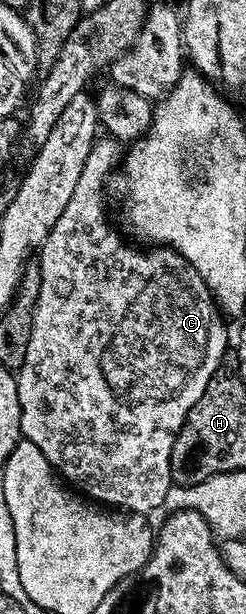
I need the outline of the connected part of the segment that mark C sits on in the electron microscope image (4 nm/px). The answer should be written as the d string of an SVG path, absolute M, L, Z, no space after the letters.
M110 136L96 137L93 148L89 152L89 160L85 160L85 168L81 168L77 188L73 188L73 196L69 196L69 204L65 204L65 212L57 216L57 224L53 224L49 236L43 241L38 251L41 292L37 296L37 312L33 316L33 336L29 336L29 352L25 352L25 364L21 364L21 368L17 371L19 403L21 404L21 434L26 441L37 444L37 448L41 448L49 464L54 466L56 471L76 491L82 492L88 499L107 508L150 515L151 510L157 508L159 510L164 505L166 493L173 485L171 457L175 438L183 427L183 422L187 419L187 414L193 408L193 404L201 400L213 372L217 372L217 368L228 353L229 338L227 342L226 326L228 323L216 304L211 290L205 284L205 280L201 280L197 268L193 268L193 264L185 260L185 256L181 256L176 250L162 244L154 248L143 248L147 250L138 250L137 247L130 246L111 227L111 222L107 219L107 198L103 195L103 181L114 170L116 173L121 162L121 150L119 154L119 149L121 146L116 139Z

